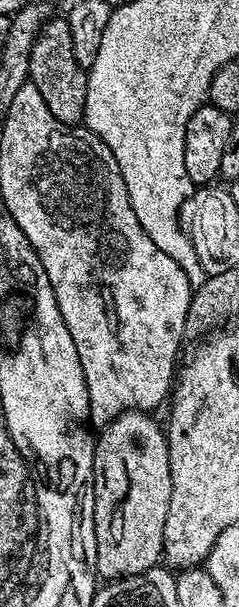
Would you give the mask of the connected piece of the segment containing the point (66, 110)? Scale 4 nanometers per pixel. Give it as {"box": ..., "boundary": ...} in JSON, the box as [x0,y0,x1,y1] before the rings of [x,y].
{"box":[28,18,88,126],"boundary":[[[53,18],[41,28],[40,36],[30,50],[28,78],[34,86],[38,86],[38,94],[42,94],[46,110],[50,110],[58,122],[76,126],[83,121],[88,73],[82,66],[78,66],[78,58],[74,58],[74,42],[70,39],[67,19]]]}

